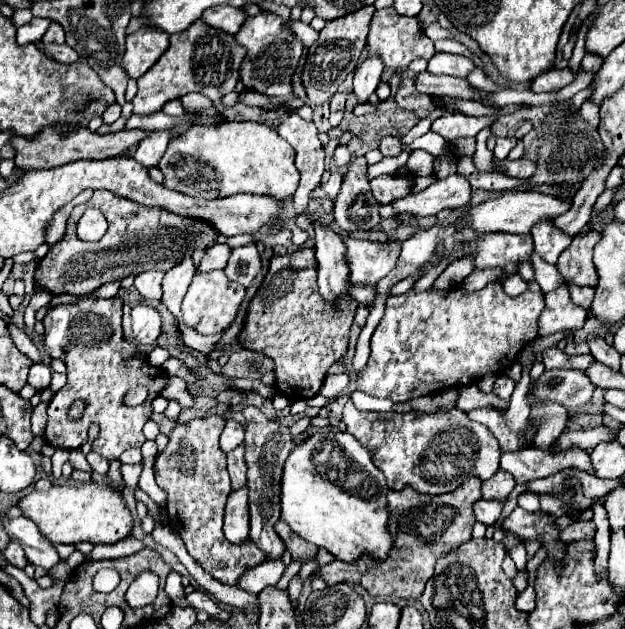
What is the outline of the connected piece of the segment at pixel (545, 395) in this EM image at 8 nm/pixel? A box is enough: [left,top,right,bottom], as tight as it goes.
[529,370,595,408]

